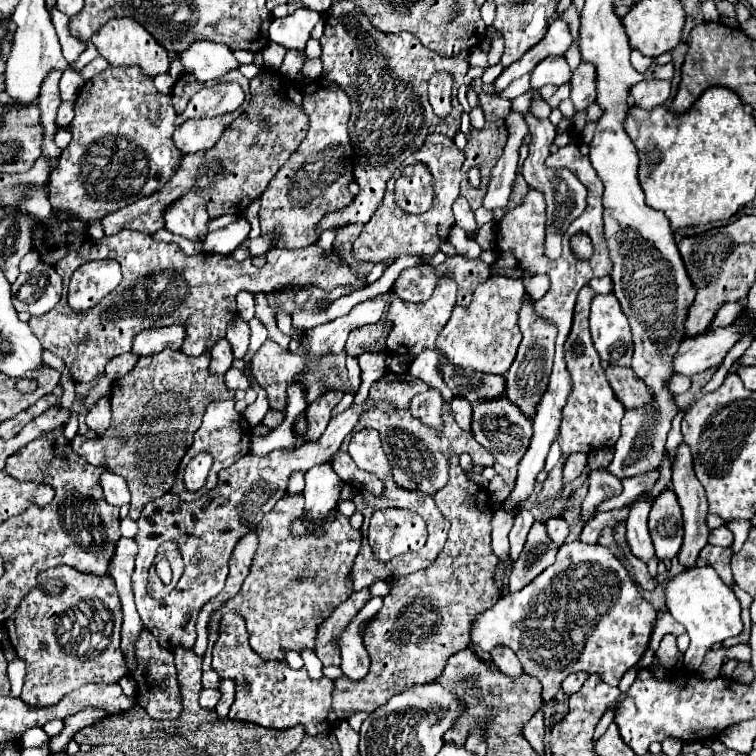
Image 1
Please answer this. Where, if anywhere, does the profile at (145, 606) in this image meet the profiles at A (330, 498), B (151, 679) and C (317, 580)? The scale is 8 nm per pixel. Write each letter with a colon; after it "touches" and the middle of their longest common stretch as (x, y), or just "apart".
A: touches (316, 465)
B: touches (157, 640)
C: touches (269, 510)

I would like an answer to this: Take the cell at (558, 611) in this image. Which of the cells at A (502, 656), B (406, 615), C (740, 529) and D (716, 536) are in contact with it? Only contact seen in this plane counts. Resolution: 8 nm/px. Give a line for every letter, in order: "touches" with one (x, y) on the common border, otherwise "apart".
A: touches (513, 653)
B: touches (477, 616)
C: apart
D: apart

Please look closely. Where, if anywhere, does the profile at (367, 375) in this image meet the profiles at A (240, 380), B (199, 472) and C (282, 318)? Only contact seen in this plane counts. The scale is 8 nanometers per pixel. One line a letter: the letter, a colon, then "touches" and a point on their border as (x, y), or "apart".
A: apart
B: apart
C: apart

